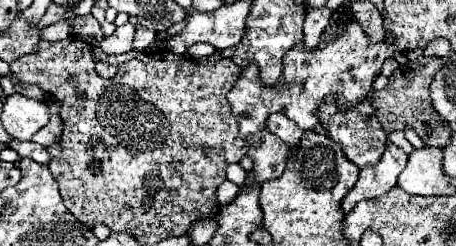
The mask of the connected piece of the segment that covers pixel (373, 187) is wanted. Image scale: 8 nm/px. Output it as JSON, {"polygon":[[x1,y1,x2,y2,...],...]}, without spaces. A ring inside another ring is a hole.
{"polygon":[[388,142,382,160,376,166,366,166,360,170,360,178,354,188,342,200,342,212,348,214,360,200,372,200,384,196,396,186,398,174,406,166,406,154]]}

